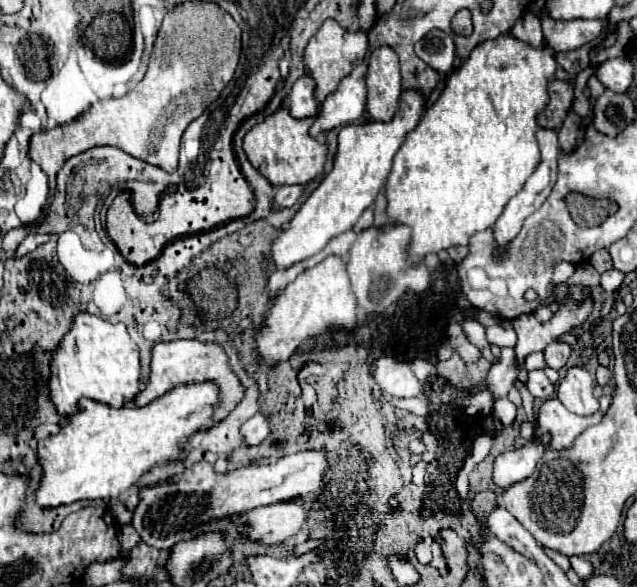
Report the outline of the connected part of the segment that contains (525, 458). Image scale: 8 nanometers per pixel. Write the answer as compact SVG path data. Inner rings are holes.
M544 436L542 442L538 442L538 444L534 440L528 440L528 444L522 450L512 450L510 454L500 454L494 462L494 474L492 474L494 484L498 488L506 490L512 484L528 478L534 472L536 462L544 454L546 446L548 446L548 436Z

